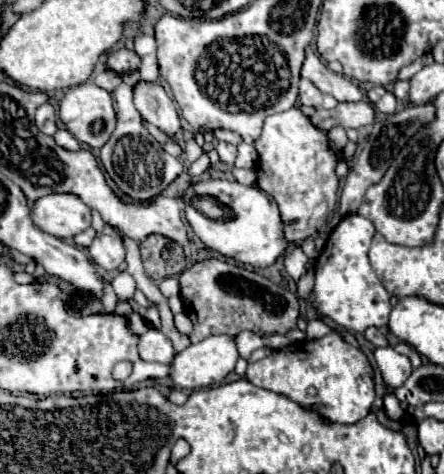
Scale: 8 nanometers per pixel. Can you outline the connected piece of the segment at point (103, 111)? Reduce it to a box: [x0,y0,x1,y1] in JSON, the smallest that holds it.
[59,81,115,147]

